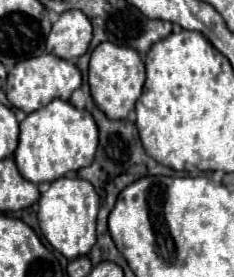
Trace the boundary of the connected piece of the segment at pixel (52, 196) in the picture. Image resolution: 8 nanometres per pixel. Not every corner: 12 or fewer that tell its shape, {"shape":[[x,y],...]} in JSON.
{"shape":[[60,177],[40,197],[42,235],[66,259],[96,243],[98,193]]}

